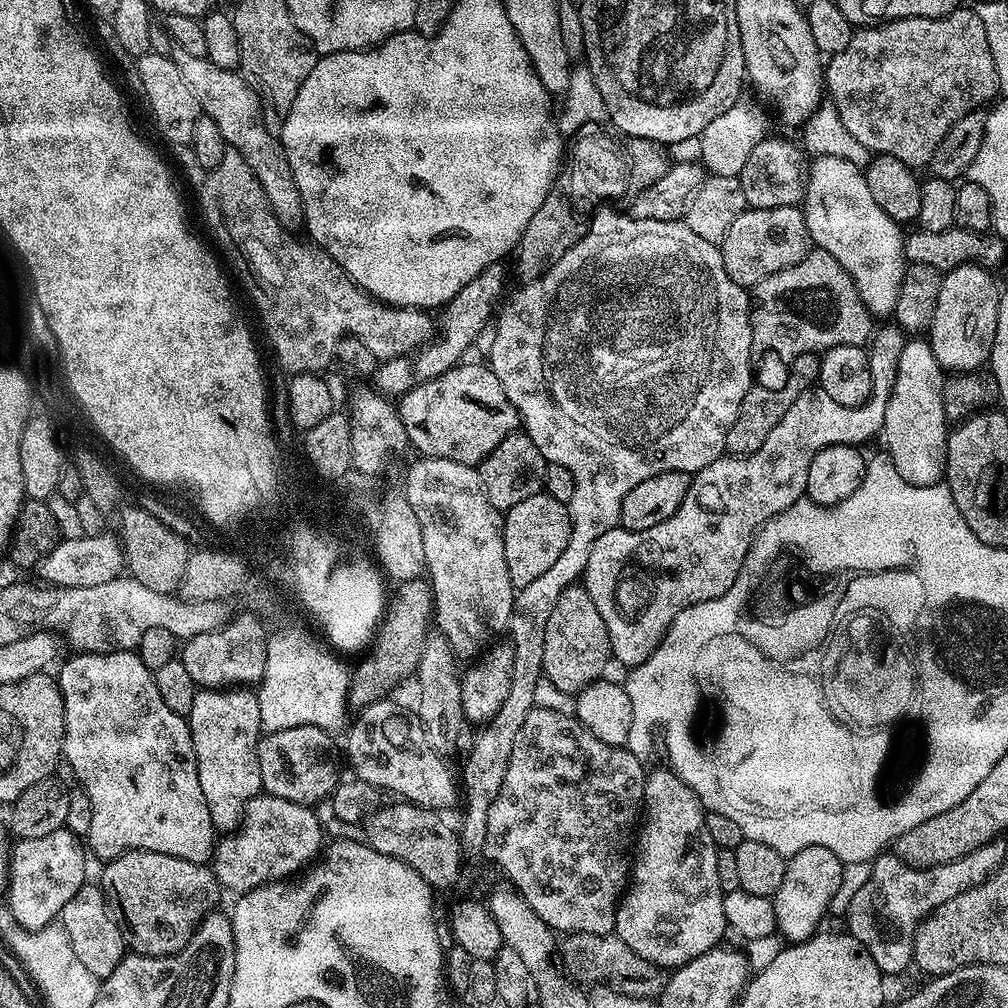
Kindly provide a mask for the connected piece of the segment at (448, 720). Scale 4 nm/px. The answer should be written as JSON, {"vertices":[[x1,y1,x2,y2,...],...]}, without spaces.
{"vertices":[[443,634,429,635,424,644,422,658,416,667,414,683,420,687,420,697,416,700,415,715,424,733,428,735,430,746,442,758,467,753,474,739,474,730,462,708,462,668,447,637]]}

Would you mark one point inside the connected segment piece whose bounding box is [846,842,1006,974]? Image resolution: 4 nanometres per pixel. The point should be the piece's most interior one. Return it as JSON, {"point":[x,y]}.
{"point":[884,913]}

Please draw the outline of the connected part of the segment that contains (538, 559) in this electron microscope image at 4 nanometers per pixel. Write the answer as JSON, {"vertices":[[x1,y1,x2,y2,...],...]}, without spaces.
{"vertices":[[543,491,507,509,503,518,506,570,510,574,513,589,519,590,530,586,530,582,546,574,546,570,558,562,562,550,566,550,566,542,570,542,572,515,568,512,567,504]]}

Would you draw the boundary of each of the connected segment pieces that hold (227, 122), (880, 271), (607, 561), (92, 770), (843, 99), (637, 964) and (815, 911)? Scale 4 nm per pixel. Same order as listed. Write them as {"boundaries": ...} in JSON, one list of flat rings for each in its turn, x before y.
{"boundaries":[[[172,45,172,61,178,66,182,78,196,95,200,104,200,111,205,116,214,118,218,130,222,130,222,138,228,143,229,148,238,150,242,158,246,158,246,166,254,170,254,178,262,186,266,194,268,208,278,218,278,222,289,232,296,234,304,228,304,207,302,194,294,182,294,174,290,170,290,162,280,144,279,135,266,130,266,122,262,118,260,100,256,97,255,90,244,81,239,71,230,68,215,68,205,58,194,58,182,46]],[[817,155,806,172,802,211,808,227,811,243,817,248,826,250,850,274,856,284,862,302,868,307,873,317,891,317,896,311,898,290,902,286,906,257,904,255,905,233,900,233,901,225,870,195,870,186,866,186,861,165,846,162,846,158]],[[888,322,885,328,877,327,867,345,866,351,872,375,872,396,860,408,840,408,837,404,823,402,812,404,811,391,805,390,794,398,794,406,782,414,782,422,766,434,766,442,749,456,729,456,710,462,700,472,692,476,690,490,682,498,682,506,666,522,650,526,650,530,626,530,619,526,610,529,590,550,586,570,582,577,582,587,590,594,606,630,610,634,610,646,615,663,625,664,625,669,637,668,646,662,670,630,674,618,682,614,691,604,701,604,703,600,719,600,727,597,734,578,738,578,742,562,756,539,756,529,765,524,774,514,782,514,794,502,798,502,808,491,808,471,810,462,818,450,826,446,851,444,864,446,871,436,879,437,886,418,886,402,892,396,892,386,896,381,896,370,900,365,902,350,906,343,906,333,895,323]],[[135,651,131,652,87,652,85,654,73,655,73,660,68,660,61,666,60,672,58,671,58,683,60,685,60,693,64,696,64,751,62,753,63,759,68,760,68,764,72,767,72,772,77,776,79,785,90,796,90,802,87,807,92,811,92,817,88,820,88,840,86,836,86,844,94,855,100,859,100,862,107,862,114,859,116,856,120,856,124,852,133,852,134,850,150,850,151,852,157,852,158,854,170,854,174,858,182,858,186,862,194,862,195,864,208,864,211,861,218,843,218,833,216,827,212,824,210,818,210,810,206,806,206,798,202,798,202,786,198,786,198,766,196,765,196,755,194,754,194,742,192,741,192,735,188,729,188,722,185,717,174,714,174,710,170,710,170,706,166,706,166,702,162,702,162,694,158,694,158,686,156,685,156,677,153,669,148,668,142,662,142,658]],[[961,6,954,9,948,16,938,18,922,18,921,16,911,16,905,20,889,20,879,26,864,26,853,31,850,38,850,46,842,50,838,55,831,57,826,64,826,92,830,97,831,104,836,108,838,118,842,118,842,126,866,146,869,153,879,154,886,152,906,162,906,166,913,170,920,170,928,163,928,159,938,150,938,142,946,138,946,134,955,126,962,117,971,112,983,109,989,102,995,101,998,96,996,74,994,68,994,58,990,54,990,44,987,41,986,27,982,24,978,14,968,6]],[[573,932,563,937,562,952,563,948,565,964,563,967,581,985,595,986,603,982,624,994,637,996,643,1000,659,997,660,991,664,989,665,973,656,965,646,962,646,958,638,958,638,954,634,954,634,950,630,950,630,946,626,946,626,942,622,942,615,934,599,936]],[[806,846,798,854,794,854,784,865,782,886,778,886,775,896,772,897,774,914,776,915,777,933,785,941,799,942,809,940,815,936,836,891,840,888,840,879,846,872,846,866,826,846]]]}

